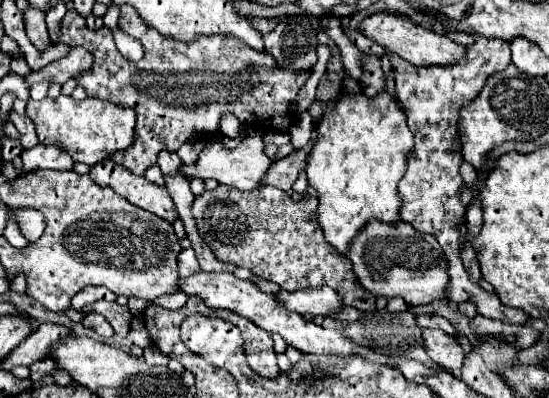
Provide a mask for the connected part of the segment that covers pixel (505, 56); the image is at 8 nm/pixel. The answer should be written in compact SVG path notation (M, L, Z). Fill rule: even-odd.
M475 35L475 43L467 47L467 53L463 59L451 63L451 65L431 65L431 67L409 67L401 57L387 53L393 67L395 67L395 83L397 83L397 97L403 105L403 111L407 115L407 125L411 133L415 135L415 145L407 153L407 171L403 179L397 185L401 207L399 207L399 219L413 225L417 231L431 233L447 259L447 271L449 271L449 285L445 287L445 295L453 303L463 303L471 299L477 305L477 311L483 317L499 319L509 325L527 325L531 319L521 309L503 305L495 293L483 291L477 283L473 283L465 267L459 259L459 221L461 215L465 215L465 207L461 207L461 199L457 199L457 191L461 189L461 175L459 165L463 163L461 157L461 143L457 139L457 119L459 109L473 99L481 87L485 85L485 79L505 69L511 63L511 51L509 43L503 39L487 39L483 35Z

